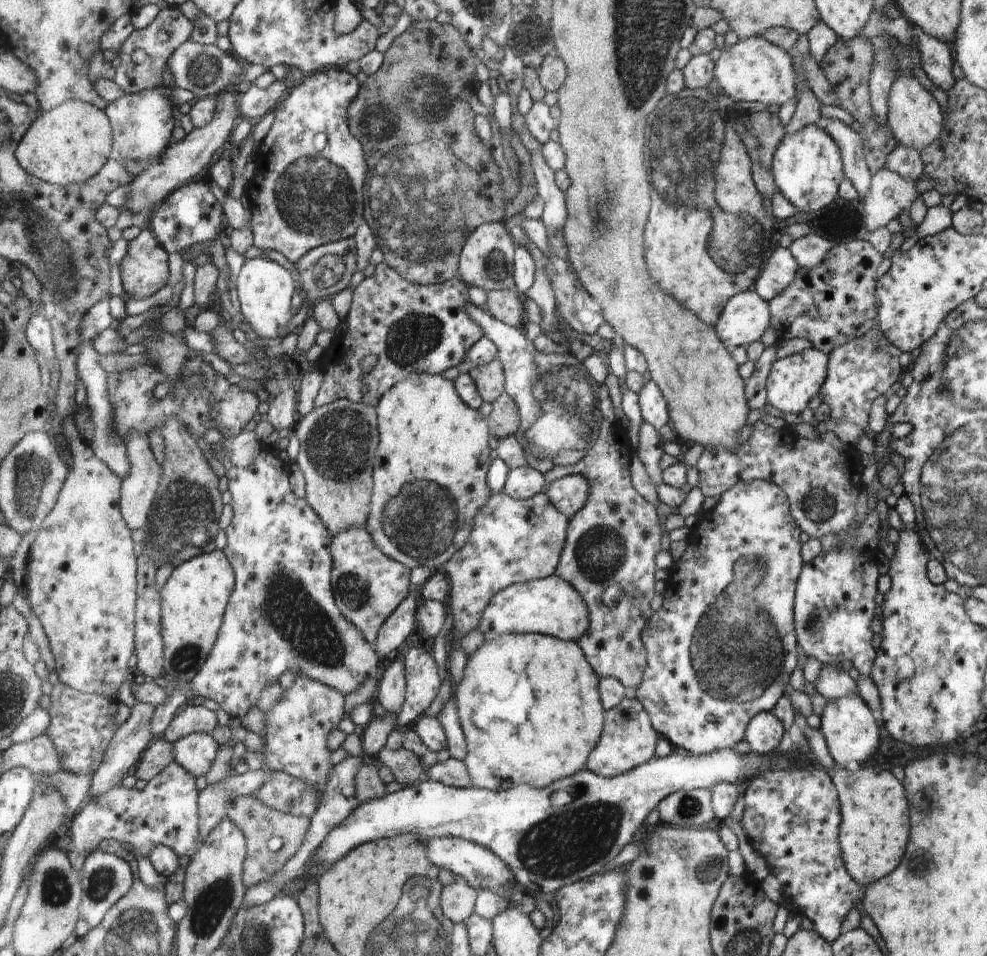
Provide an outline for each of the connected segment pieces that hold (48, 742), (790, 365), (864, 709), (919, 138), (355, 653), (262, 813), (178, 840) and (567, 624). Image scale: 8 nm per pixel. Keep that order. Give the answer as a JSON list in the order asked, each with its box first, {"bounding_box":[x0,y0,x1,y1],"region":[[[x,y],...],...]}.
[{"bounding_box":[4,734,60,774],"region":[[[49,734],[12,746],[4,754],[5,768],[8,771],[14,767],[28,767],[35,774],[48,774],[60,768],[59,750]]]},{"bounding_box":[766,347,830,414],"region":[[[808,347],[799,353],[776,359],[772,364],[767,381],[766,392],[767,402],[780,412],[792,412],[792,414],[801,413],[810,398],[822,390],[827,378],[827,364],[830,362],[830,356],[823,353],[820,349]]]},{"bounding_box":[816,693,880,767],"region":[[[850,693],[846,696],[829,700],[822,711],[816,725],[825,736],[830,756],[835,764],[843,767],[858,767],[859,762],[872,756],[872,752],[878,748],[880,730],[874,722],[874,711],[858,693]]]},{"bounding_box":[887,74,943,154],"region":[[[912,74],[901,75],[894,79],[887,98],[887,124],[899,145],[914,149],[919,154],[930,147],[943,132],[940,106],[934,95],[926,92]]]},{"bounding_box":[191,419,382,718],"region":[[[250,419],[244,428],[239,432],[238,436],[226,439],[218,444],[219,448],[226,451],[222,464],[226,468],[226,478],[228,478],[228,490],[232,494],[231,505],[233,508],[233,518],[230,525],[225,528],[227,534],[227,543],[223,551],[230,562],[231,567],[236,576],[236,586],[233,586],[233,591],[229,596],[224,614],[223,624],[220,627],[220,636],[208,662],[204,665],[202,671],[195,679],[191,680],[191,688],[193,694],[196,696],[203,696],[215,700],[220,705],[220,708],[229,715],[238,716],[242,718],[248,712],[251,706],[256,706],[256,702],[260,696],[260,692],[267,684],[279,682],[282,673],[289,668],[294,674],[306,675],[312,680],[320,681],[322,684],[331,686],[333,689],[339,690],[344,695],[347,695],[354,690],[358,690],[367,678],[375,676],[376,672],[380,670],[380,663],[382,662],[376,654],[374,646],[368,642],[351,622],[348,622],[341,613],[341,610],[336,606],[336,601],[332,596],[331,587],[331,572],[332,572],[332,558],[330,558],[330,540],[332,534],[328,532],[327,525],[323,520],[312,510],[308,501],[304,498],[296,498],[292,494],[290,482],[288,482],[288,474],[290,474],[289,466],[284,463],[280,457],[275,457],[270,453],[264,452],[264,446],[258,442],[254,430],[254,419]]]},{"bounding_box":[225,795,311,888],"region":[[[232,795],[227,800],[225,811],[225,816],[239,825],[247,839],[247,860],[244,863],[243,879],[248,888],[271,879],[275,872],[283,871],[288,859],[298,854],[303,840],[306,839],[308,827],[311,826],[309,817],[278,812],[250,795]]]},{"bounding_box":[68,761,202,860],"region":[[[174,761],[141,791],[134,787],[125,788],[122,784],[87,804],[68,826],[73,846],[88,858],[98,846],[103,846],[104,840],[113,838],[122,844],[134,846],[143,857],[148,857],[157,844],[164,844],[171,847],[178,857],[188,855],[192,860],[202,846],[199,839],[201,794],[193,772]]]},{"bounding_box":[479,575,589,641],"region":[[[558,575],[513,584],[494,596],[482,615],[479,625],[485,640],[496,640],[508,633],[538,633],[576,641],[588,632],[589,610],[580,592]]]}]

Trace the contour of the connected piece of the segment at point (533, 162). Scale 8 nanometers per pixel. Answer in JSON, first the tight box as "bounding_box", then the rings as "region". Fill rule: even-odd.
{"bounding_box":[530,147,567,231],"region":[[[540,147],[530,153],[530,166],[537,193],[545,204],[540,219],[546,230],[561,231],[567,219],[565,192],[555,183],[555,171],[550,168]]]}

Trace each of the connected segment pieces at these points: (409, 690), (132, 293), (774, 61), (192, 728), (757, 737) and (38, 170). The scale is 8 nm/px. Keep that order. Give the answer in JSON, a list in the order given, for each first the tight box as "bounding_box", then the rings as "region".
[{"bounding_box":[397,646,440,729],"region":[[[424,646],[420,649],[406,649],[405,654],[405,699],[397,716],[397,726],[399,729],[411,728],[419,717],[426,715],[428,707],[435,702],[440,692],[440,678],[436,674],[434,660],[426,654]]]},{"bounding_box":[120,229,175,300],"region":[[[143,229],[142,232],[130,242],[129,253],[120,264],[122,282],[127,294],[132,299],[144,300],[148,296],[154,296],[158,290],[170,283],[175,275],[171,254],[162,246],[159,237],[153,229]]]},{"bounding_box":[713,37,798,106],"region":[[[750,37],[724,48],[715,61],[713,73],[721,86],[720,92],[725,92],[735,101],[763,102],[767,106],[781,106],[797,93],[794,84],[798,83],[794,80],[792,61],[793,58],[790,58],[788,51],[782,47],[764,37]]]},{"bounding_box":[164,703,218,743],"region":[[[188,703],[172,721],[164,737],[170,742],[177,743],[192,733],[208,731],[214,734],[218,726],[218,714],[207,710],[202,705],[196,706]]]},{"bounding_box":[746,711,782,755],"region":[[[772,711],[756,715],[746,730],[746,742],[750,745],[751,751],[761,755],[774,753],[782,736],[782,723]]]},{"bounding_box":[17,100,115,187],"region":[[[71,100],[54,107],[52,110],[40,113],[24,140],[21,140],[20,148],[17,148],[17,155],[24,168],[36,173],[36,176],[49,180],[50,183],[67,187],[74,183],[88,183],[91,178],[99,175],[107,163],[111,162],[114,147],[115,127],[111,121],[111,116],[95,104],[83,100]]]}]

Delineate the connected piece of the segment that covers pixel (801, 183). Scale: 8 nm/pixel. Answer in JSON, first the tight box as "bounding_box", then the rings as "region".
{"bounding_box":[771,124,844,212],"region":[[[821,124],[808,125],[782,137],[771,164],[775,186],[802,212],[816,212],[830,206],[844,180],[843,155],[837,142]]]}

